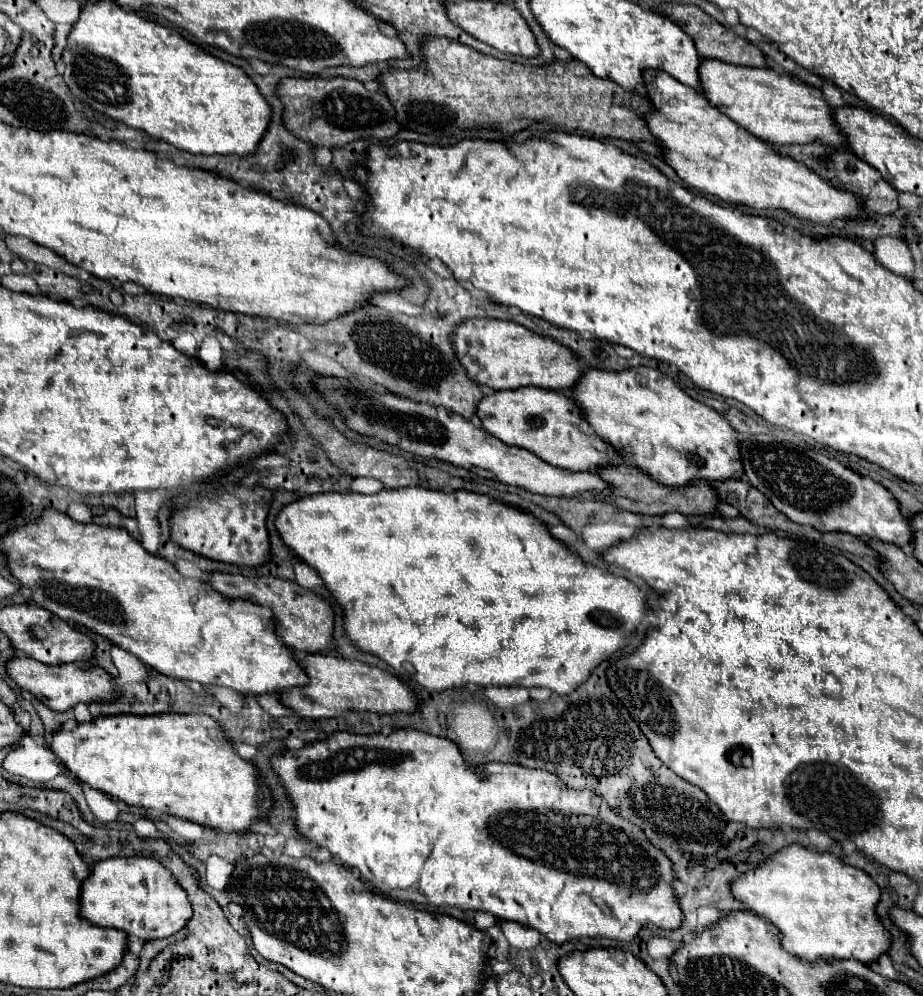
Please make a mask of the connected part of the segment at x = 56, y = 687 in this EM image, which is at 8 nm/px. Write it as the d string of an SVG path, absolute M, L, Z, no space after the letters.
M14 656L6 662L6 672L8 672L8 678L16 686L28 690L36 700L44 702L52 710L70 710L78 702L88 704L88 702L104 702L104 700L116 698L116 690L110 686L110 676L94 662L72 662L72 664L46 666L26 656Z

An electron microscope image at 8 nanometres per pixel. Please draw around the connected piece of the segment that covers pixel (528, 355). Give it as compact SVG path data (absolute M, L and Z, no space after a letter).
M468 318L454 328L450 342L466 376L482 388L506 390L522 386L538 386L568 392L580 378L580 368L572 352L548 336L536 334L516 322Z

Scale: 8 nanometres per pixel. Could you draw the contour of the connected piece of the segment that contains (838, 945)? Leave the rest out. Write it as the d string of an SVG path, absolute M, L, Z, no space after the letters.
M790 844L772 854L768 860L740 874L732 886L732 896L742 902L750 912L764 916L780 930L780 944L790 954L804 960L836 960L836 958L852 958L862 964L872 964L884 954L890 946L890 934L882 928L876 916L876 902L880 898L880 888L876 882L862 870L844 864L830 852L818 854L800 844Z

